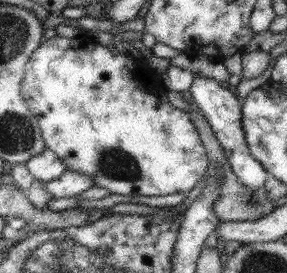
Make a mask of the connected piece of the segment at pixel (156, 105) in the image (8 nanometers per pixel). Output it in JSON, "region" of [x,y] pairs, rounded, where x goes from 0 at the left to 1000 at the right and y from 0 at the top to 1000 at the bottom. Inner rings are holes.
{"region":[[[334,103],[282,110],[265,139],[244,136],[226,143],[223,136],[188,132],[178,143],[150,143],[143,165],[111,190],[98,227],[91,227],[84,278],[70,293],[70,348],[84,363],[98,407],[132,451],[153,538],[160,538],[160,549],[188,557],[188,568],[209,582],[213,597],[223,597],[230,623],[300,641],[321,663],[328,685],[355,685],[380,707],[404,707],[404,714],[509,714],[509,722],[537,714],[544,722],[544,714],[659,703],[697,656],[707,656],[711,630],[728,604],[728,582],[690,484],[669,458],[655,410],[606,396],[606,388],[589,381],[578,363],[578,326],[557,326],[557,311],[551,311],[551,341],[544,333],[516,341],[502,304],[467,267],[484,216],[422,198],[418,168],[404,158],[373,168],[341,161],[328,143],[328,128],[341,128]]]}

